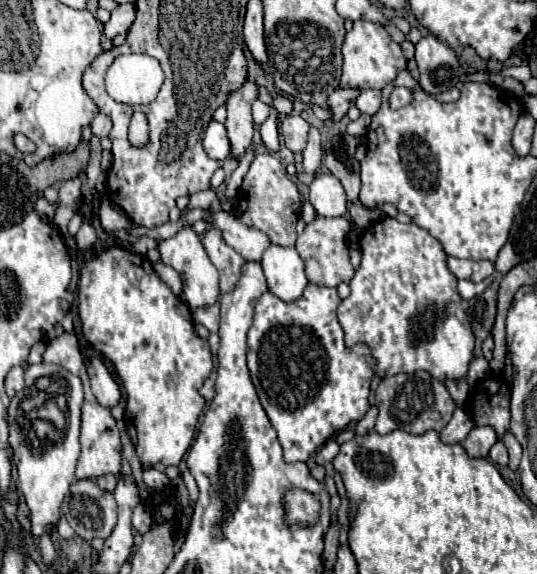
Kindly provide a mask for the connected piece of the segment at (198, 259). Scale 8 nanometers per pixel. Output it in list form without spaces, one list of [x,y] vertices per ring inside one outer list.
[[[186,226],[181,229],[176,236],[162,240],[160,242],[160,262],[172,266],[184,284],[184,302],[190,306],[190,310],[196,310],[198,306],[208,306],[214,304],[220,296],[220,288],[218,288],[218,270],[216,266],[210,262],[200,238],[196,236],[192,227]]]

